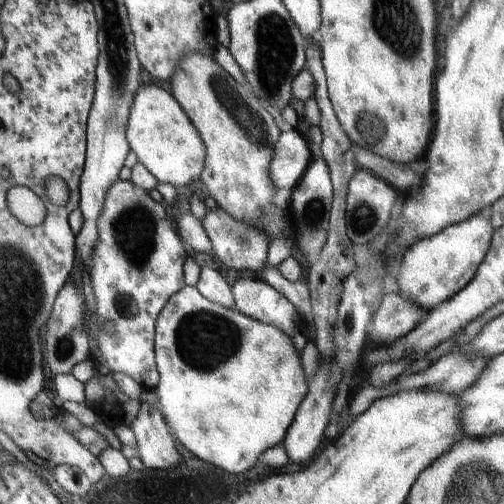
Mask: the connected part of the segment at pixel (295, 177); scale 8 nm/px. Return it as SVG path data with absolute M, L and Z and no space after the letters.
M297 128L282 133L276 141L268 174L276 189L293 189L312 162L309 142Z

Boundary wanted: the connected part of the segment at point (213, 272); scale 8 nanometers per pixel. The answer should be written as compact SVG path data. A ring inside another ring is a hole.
M202 267L195 287L206 300L226 307L227 309L235 308L235 300L231 291L231 286L226 283L226 280L216 269Z

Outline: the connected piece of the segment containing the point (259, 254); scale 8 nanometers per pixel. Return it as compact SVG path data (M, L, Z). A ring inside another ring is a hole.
M218 207L216 210L207 209L205 217L200 222L210 239L214 254L220 262L234 270L252 270L258 272L267 262L267 250L269 236L266 231L259 229L250 223L239 221L231 217L224 209Z

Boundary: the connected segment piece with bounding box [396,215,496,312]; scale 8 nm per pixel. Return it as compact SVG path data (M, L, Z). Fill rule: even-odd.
M476 215L446 227L437 235L416 241L404 252L398 270L396 278L400 294L426 312L441 302L450 300L474 278L490 248L495 230L490 219Z

